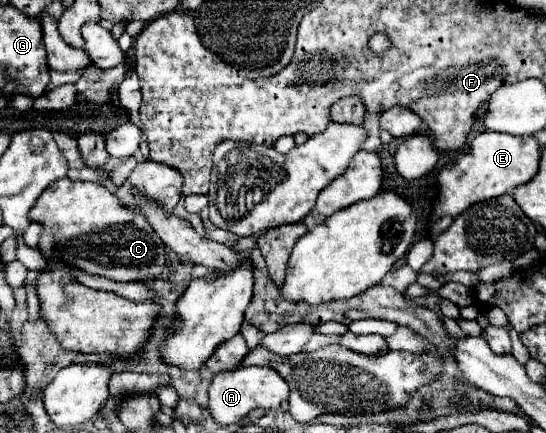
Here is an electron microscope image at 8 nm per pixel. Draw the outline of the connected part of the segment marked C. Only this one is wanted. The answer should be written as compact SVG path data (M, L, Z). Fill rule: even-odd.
M67 177L51 183L35 203L35 209L31 209L31 221L39 221L45 227L37 245L43 255L51 255L57 249L65 263L91 275L133 283L157 279L165 269L165 245L151 225L99 183L71 181Z

